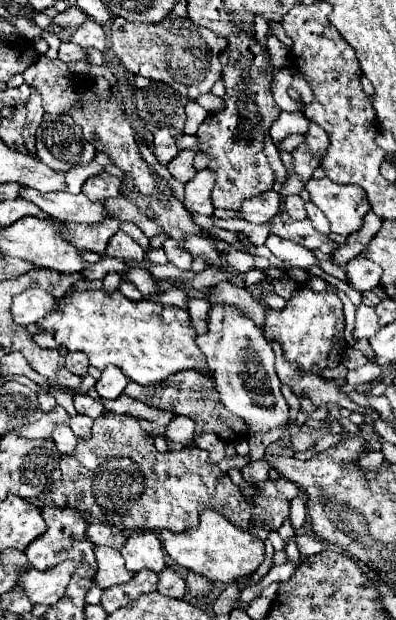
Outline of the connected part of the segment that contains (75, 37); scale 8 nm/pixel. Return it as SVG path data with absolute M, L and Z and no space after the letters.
M86 19L86 23L82 23L82 27L78 27L78 31L74 31L70 35L70 41L80 47L94 47L94 49L104 51L106 49L106 31L96 21Z

